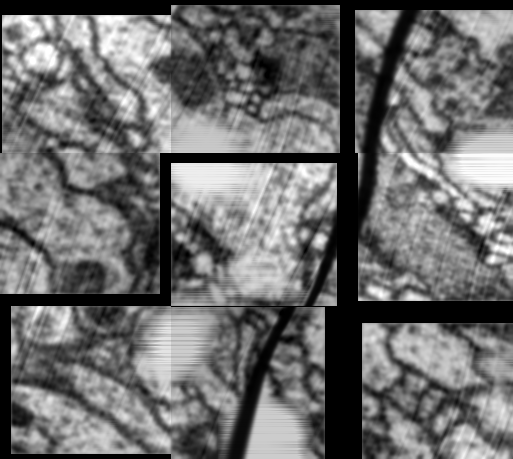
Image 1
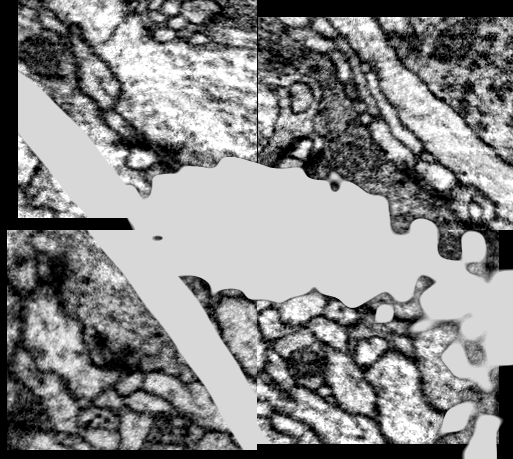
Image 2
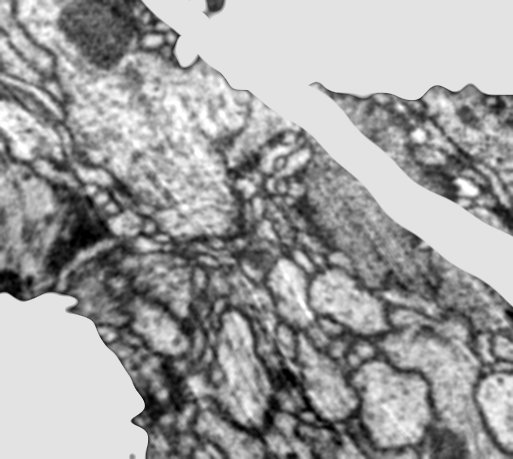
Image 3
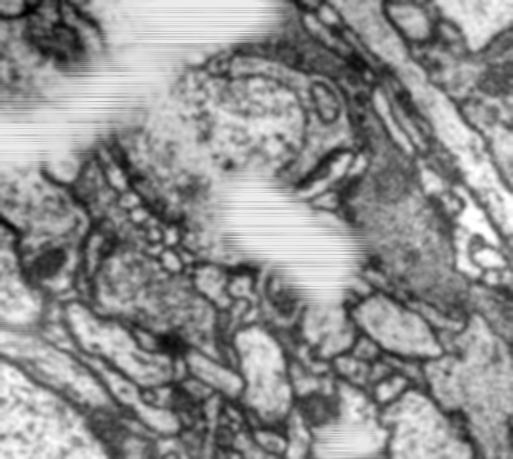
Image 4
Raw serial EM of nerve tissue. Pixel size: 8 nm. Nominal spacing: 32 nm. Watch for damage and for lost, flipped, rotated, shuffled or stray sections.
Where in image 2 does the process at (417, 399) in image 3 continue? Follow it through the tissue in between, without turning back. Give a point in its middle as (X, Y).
(406, 420)

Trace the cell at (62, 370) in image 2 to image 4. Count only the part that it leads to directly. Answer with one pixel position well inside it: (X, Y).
(99, 337)

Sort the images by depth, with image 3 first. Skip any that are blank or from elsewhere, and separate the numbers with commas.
3, 1, 4, 2

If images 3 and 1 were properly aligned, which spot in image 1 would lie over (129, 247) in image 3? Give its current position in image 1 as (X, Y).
(204, 294)

